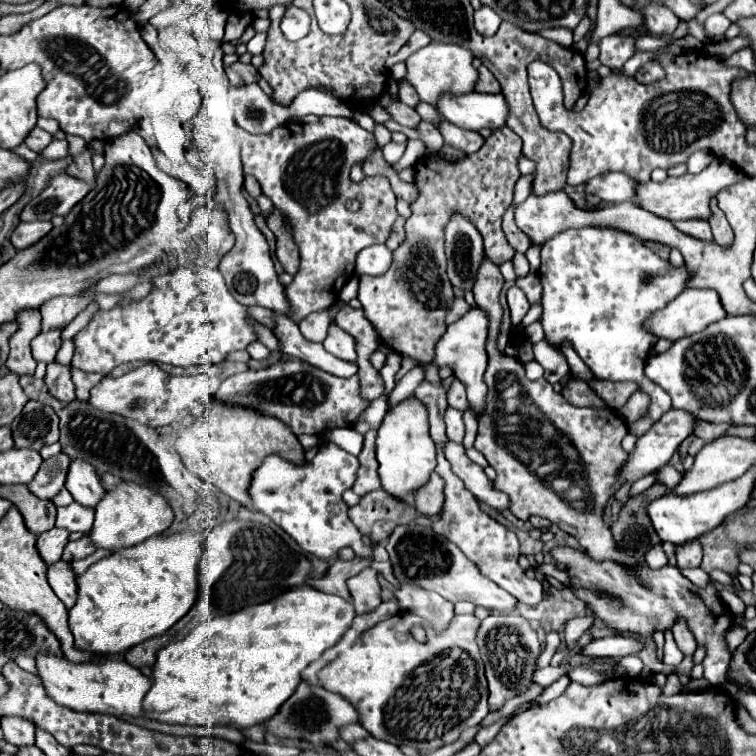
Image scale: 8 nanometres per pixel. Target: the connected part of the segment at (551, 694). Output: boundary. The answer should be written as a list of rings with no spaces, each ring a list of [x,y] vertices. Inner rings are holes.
[[[563,676],[563,678],[559,678],[557,682],[553,682],[553,684],[549,684],[549,686],[545,686],[543,688],[543,694],[541,696],[537,696],[535,700],[531,700],[531,704],[533,706],[541,706],[541,704],[547,704],[549,700],[553,700],[553,698],[557,698],[567,686],[569,686],[569,676]]]

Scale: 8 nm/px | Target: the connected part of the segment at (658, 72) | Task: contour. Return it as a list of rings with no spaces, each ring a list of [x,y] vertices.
[[[657,60],[647,62],[647,66],[641,66],[635,74],[635,80],[643,82],[643,84],[651,84],[651,82],[661,80],[661,78],[663,78],[663,66]]]

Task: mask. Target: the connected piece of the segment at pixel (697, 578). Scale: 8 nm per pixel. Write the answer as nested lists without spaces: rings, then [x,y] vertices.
[[[695,568],[695,570],[681,570],[693,584],[697,584],[697,586],[705,586],[707,582],[709,582],[709,574],[707,572],[703,572],[701,568]]]

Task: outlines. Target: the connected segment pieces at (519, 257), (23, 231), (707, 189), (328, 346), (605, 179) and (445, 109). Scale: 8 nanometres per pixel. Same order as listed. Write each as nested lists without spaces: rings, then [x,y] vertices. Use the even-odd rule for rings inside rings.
[[[517,252],[511,262],[513,262],[513,270],[515,270],[517,276],[525,276],[525,274],[529,272],[529,262],[527,262],[525,254],[519,254],[519,252]]]
[[[21,222],[11,234],[11,244],[15,244],[17,250],[23,250],[39,242],[51,228],[53,228],[51,222]]]
[[[713,158],[713,162],[699,174],[683,174],[679,178],[667,178],[665,182],[645,182],[645,184],[639,184],[637,188],[637,196],[639,196],[639,202],[645,210],[661,216],[661,218],[667,218],[671,222],[675,220],[707,220],[711,216],[711,208],[709,208],[709,200],[715,198],[719,194],[719,190],[743,180],[745,174],[739,172],[739,168],[735,168],[735,164],[731,164],[729,160],[719,160],[719,158]]]
[[[337,300],[329,312],[331,312],[331,324],[329,324],[329,332],[327,332],[327,338],[323,342],[325,350],[331,352],[333,356],[341,358],[341,360],[347,360],[347,362],[355,362],[357,360],[357,352],[355,352],[355,338],[347,332],[343,332],[339,328],[339,324],[335,324],[335,312],[339,312],[339,302]]]
[[[609,172],[587,182],[587,194],[597,194],[601,200],[619,204],[635,198],[637,182],[623,172]]]
[[[469,92],[463,96],[441,96],[437,110],[445,120],[465,130],[497,130],[507,126],[507,100],[503,94]]]

